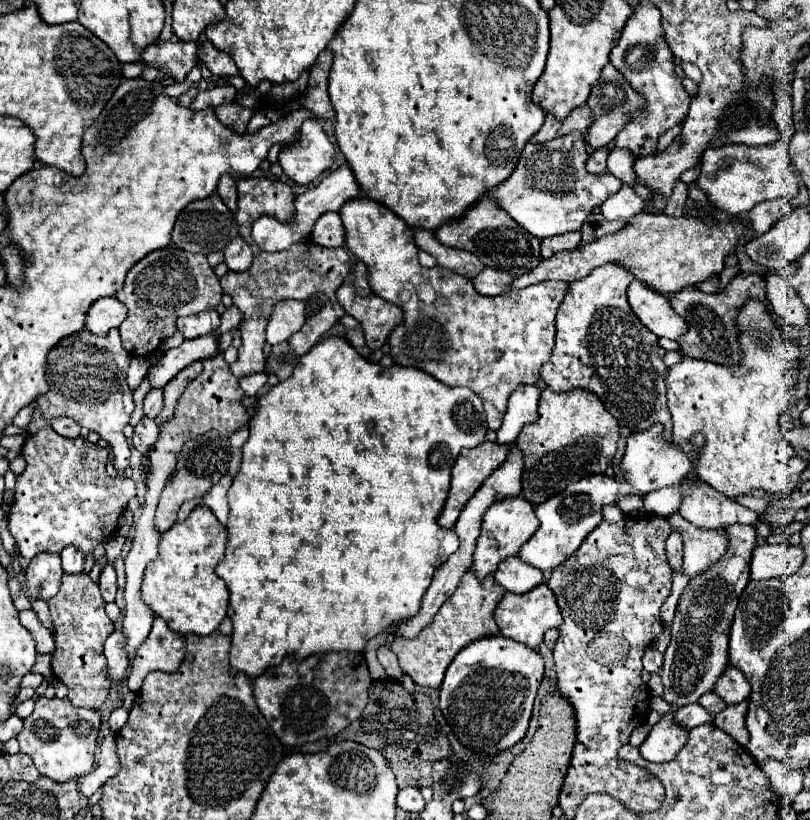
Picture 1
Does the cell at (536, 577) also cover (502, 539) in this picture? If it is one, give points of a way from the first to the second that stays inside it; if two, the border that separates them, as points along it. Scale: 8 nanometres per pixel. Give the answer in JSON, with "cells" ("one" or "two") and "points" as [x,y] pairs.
{"cells":"two","points":[[492,574],[497,570],[499,563],[503,561],[503,559],[512,556],[518,556]]}

